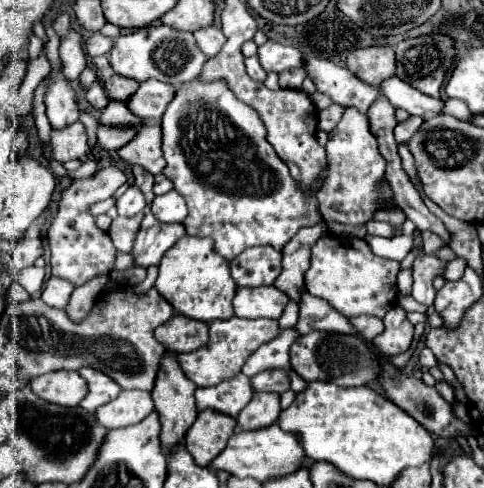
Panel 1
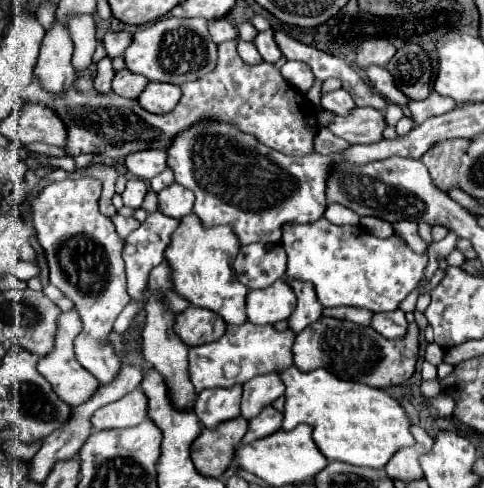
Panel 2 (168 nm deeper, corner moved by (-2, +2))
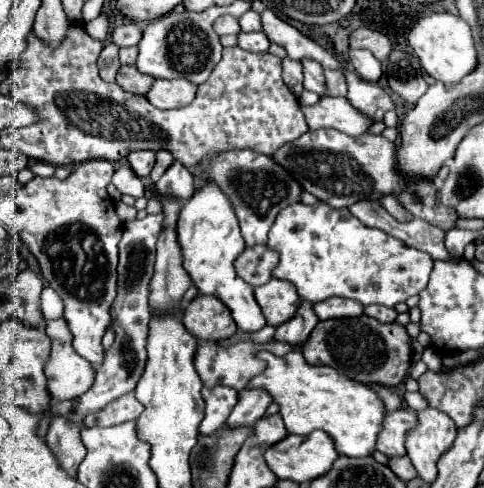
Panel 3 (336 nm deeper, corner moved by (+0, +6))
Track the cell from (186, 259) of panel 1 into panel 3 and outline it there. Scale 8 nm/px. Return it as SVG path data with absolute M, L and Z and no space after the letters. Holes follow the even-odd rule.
M201 182L195 188L195 194L185 202L179 222L177 222L179 244L183 250L183 268L189 272L193 284L201 294L213 294L223 300L223 304L231 310L233 320L239 330L255 332L267 326L267 320L253 296L253 286L237 276L233 262L245 250L243 236L239 232L237 216L229 198L217 188L217 184Z

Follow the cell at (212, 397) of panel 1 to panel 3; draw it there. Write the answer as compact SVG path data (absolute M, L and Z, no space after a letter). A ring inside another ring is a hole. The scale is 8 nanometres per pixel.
M213 386L213 388L203 388L203 398L205 398L205 418L199 424L201 434L213 434L219 428L225 426L227 416L231 414L233 406L237 404L237 390L229 386Z

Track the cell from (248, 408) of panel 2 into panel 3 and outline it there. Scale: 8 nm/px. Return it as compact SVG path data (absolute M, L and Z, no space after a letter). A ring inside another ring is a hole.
M241 390L239 392L239 402L233 408L231 416L227 418L225 426L227 428L239 428L239 426L253 426L267 410L271 404L271 396L265 394L265 390Z

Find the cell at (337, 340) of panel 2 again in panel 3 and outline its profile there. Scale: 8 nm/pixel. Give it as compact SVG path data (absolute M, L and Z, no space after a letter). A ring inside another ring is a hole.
M369 316L357 318L339 318L339 320L325 320L319 322L317 328L311 332L309 340L299 346L305 360L309 364L321 364L341 370L351 380L361 384L383 384L383 386L397 386L405 380L407 370L411 366L411 338L407 336L405 326L381 324Z

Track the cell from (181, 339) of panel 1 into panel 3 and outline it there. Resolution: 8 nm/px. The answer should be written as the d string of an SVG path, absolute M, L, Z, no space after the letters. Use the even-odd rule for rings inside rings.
M197 294L195 300L183 312L185 328L199 340L223 340L237 332L237 324L231 318L229 308L209 294Z

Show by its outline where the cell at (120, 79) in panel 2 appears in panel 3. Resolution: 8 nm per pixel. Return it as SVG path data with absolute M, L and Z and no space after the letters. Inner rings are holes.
M121 66L117 72L117 84L131 94L147 94L155 78L137 70L137 66Z

